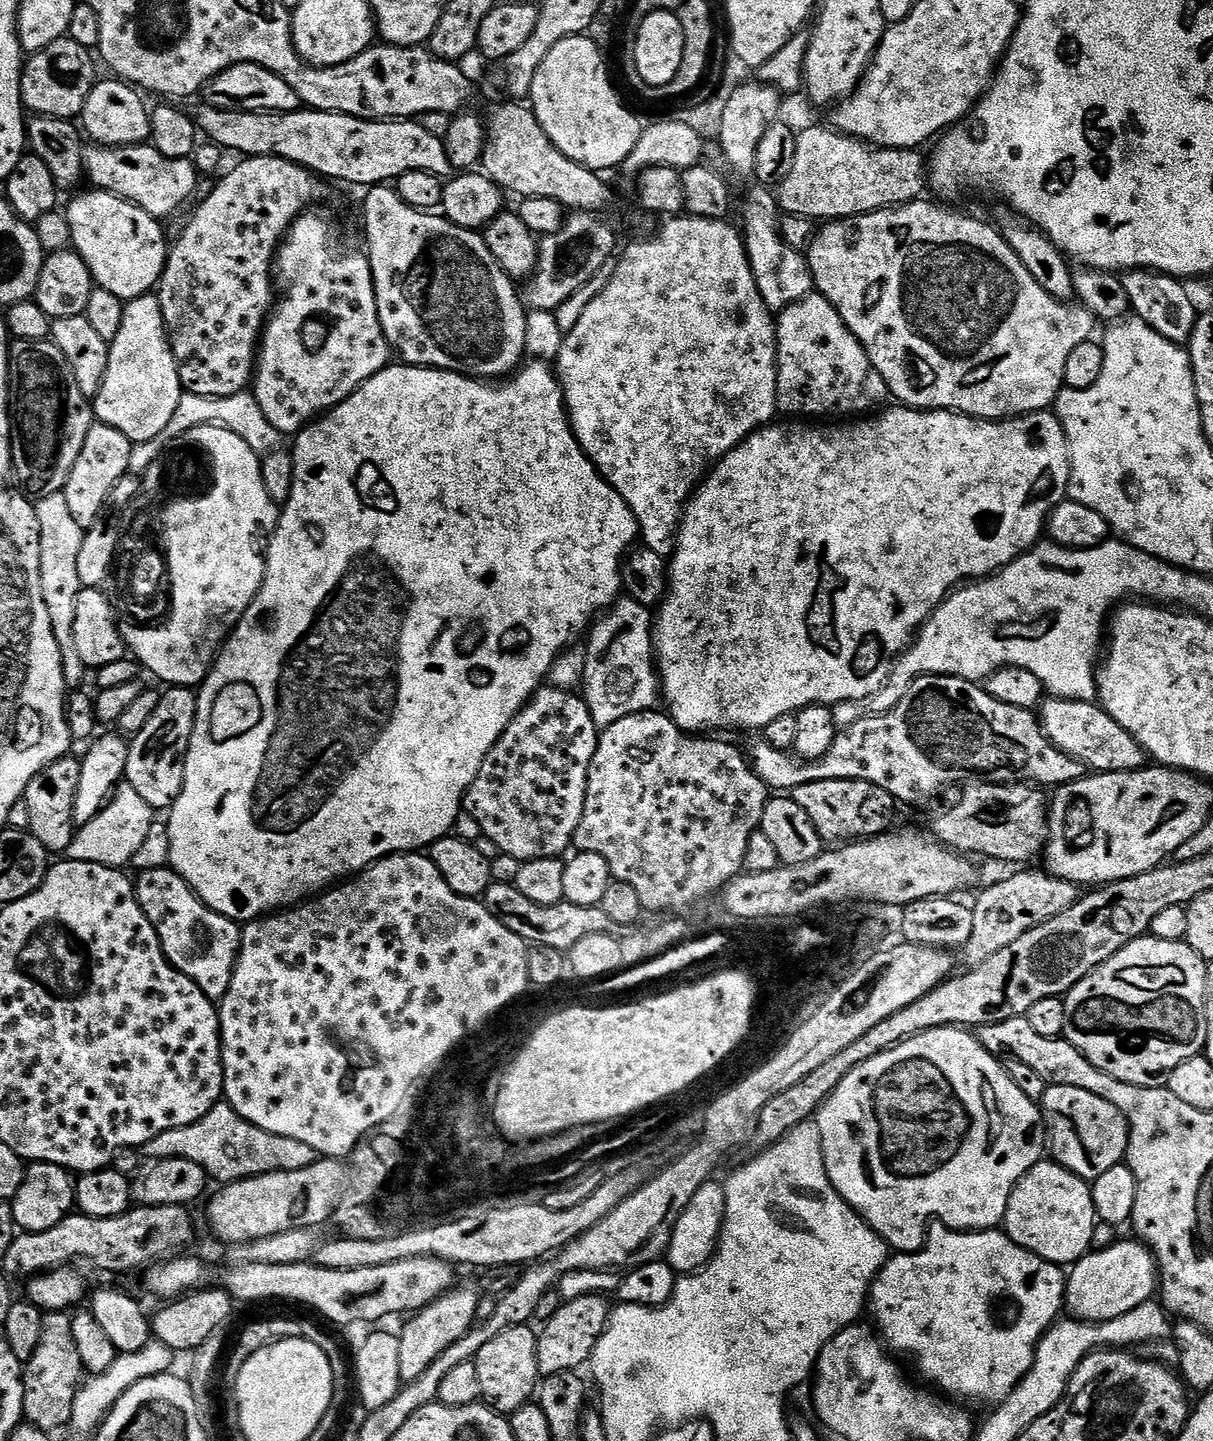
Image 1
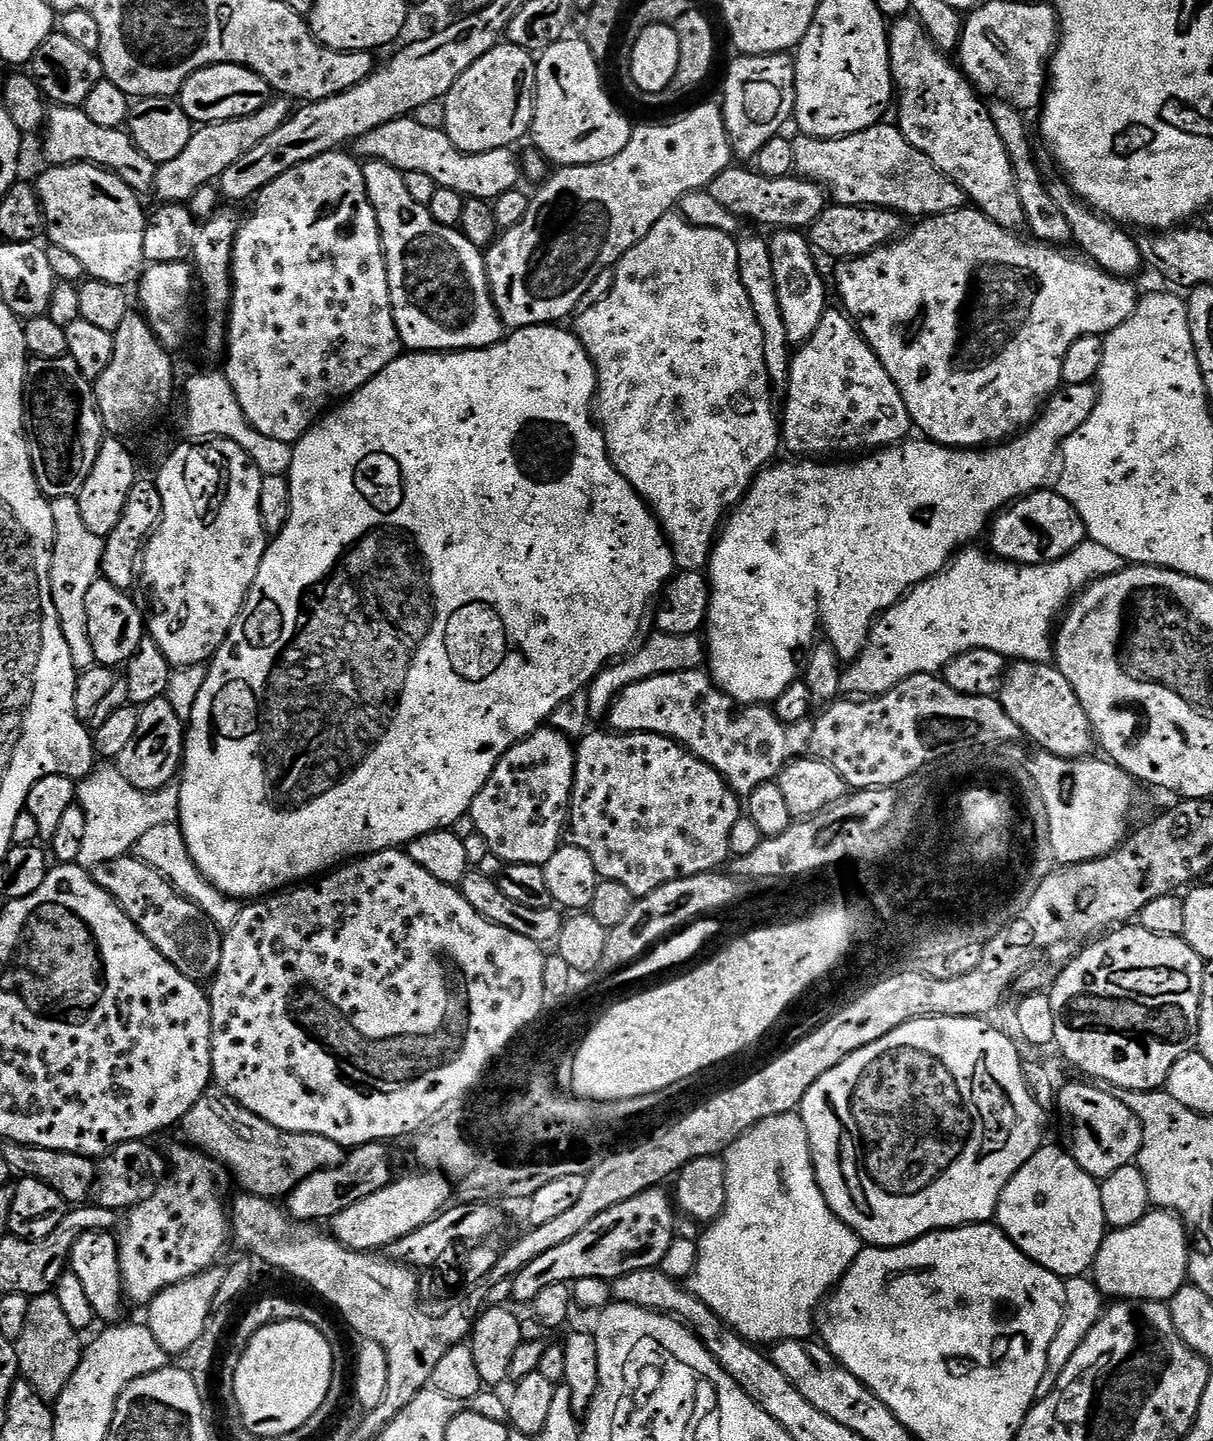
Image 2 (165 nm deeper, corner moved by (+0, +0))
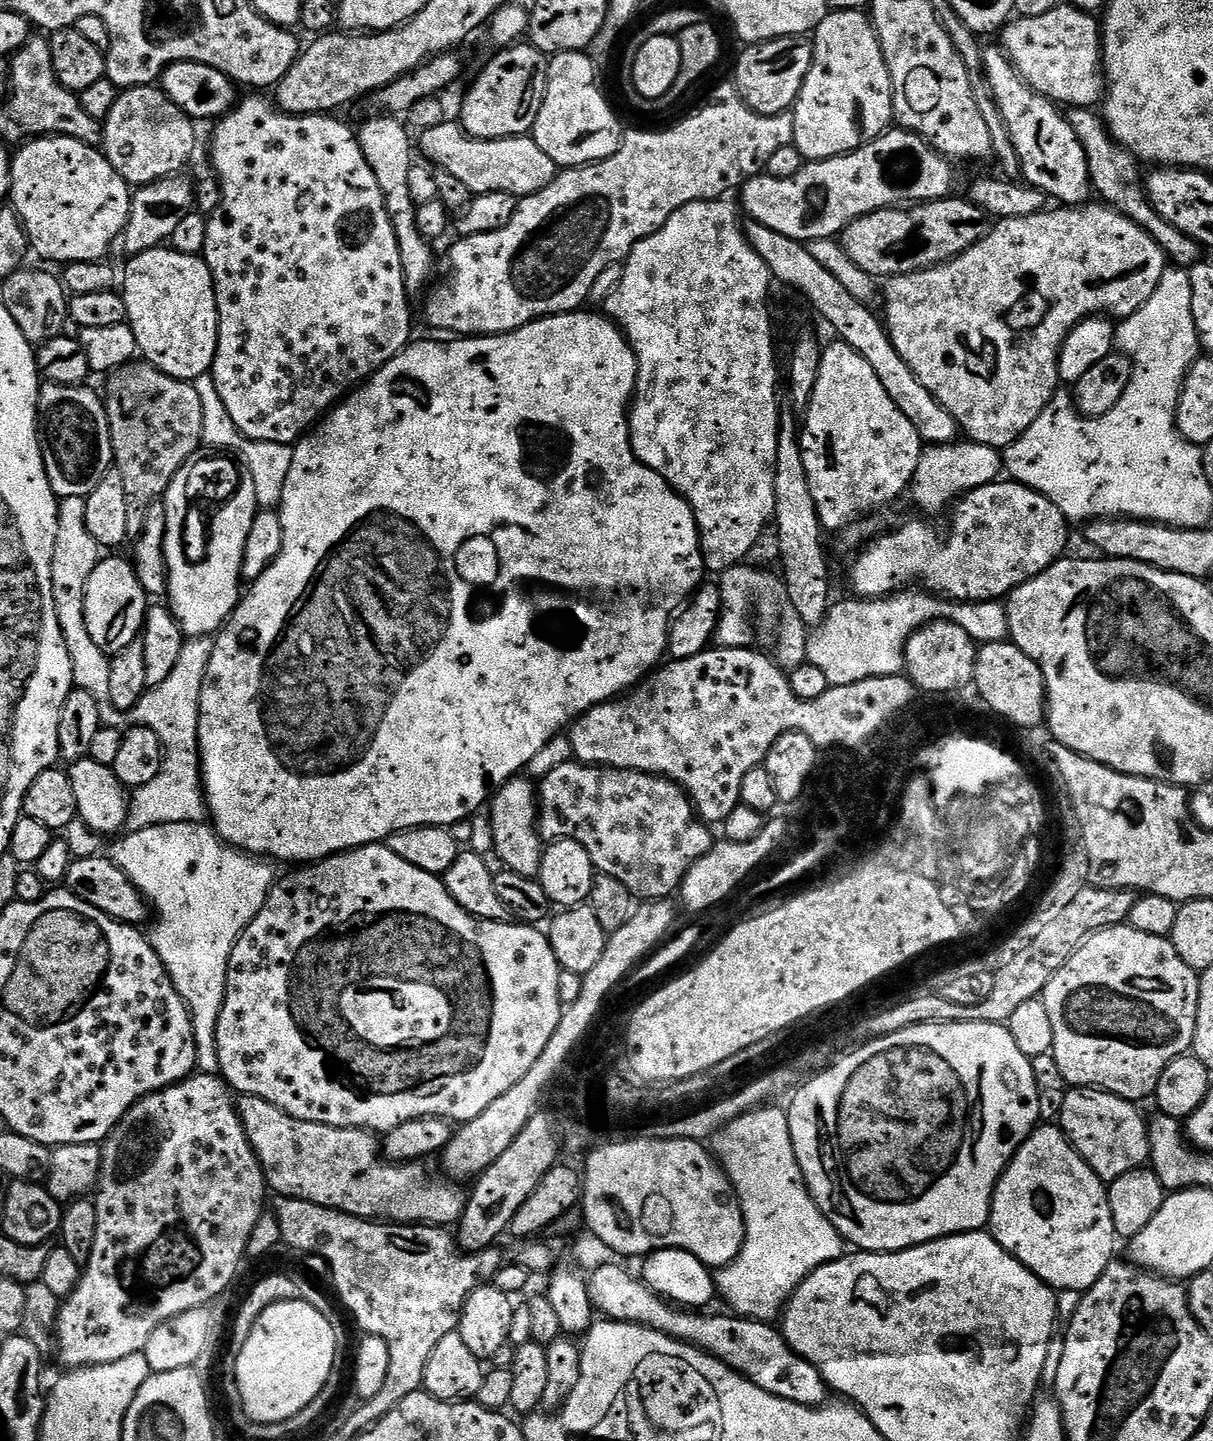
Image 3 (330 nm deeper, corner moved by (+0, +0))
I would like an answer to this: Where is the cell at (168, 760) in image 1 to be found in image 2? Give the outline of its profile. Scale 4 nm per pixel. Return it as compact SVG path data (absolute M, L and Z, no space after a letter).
M161 698L139 709L138 730L126 750L118 757L119 779L143 792L156 792L179 777L184 763L186 728L172 713L167 699Z

